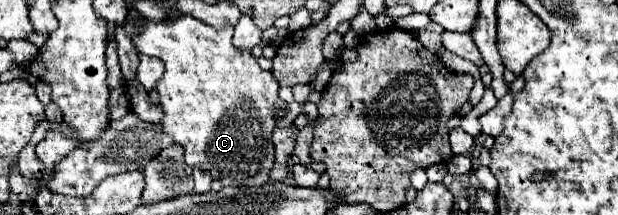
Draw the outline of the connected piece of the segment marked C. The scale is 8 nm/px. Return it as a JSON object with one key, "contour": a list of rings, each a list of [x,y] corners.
{"contour":[[[179,16],[175,22],[151,22],[151,20],[145,20],[143,24],[143,32],[139,32],[139,36],[133,38],[133,44],[135,48],[141,52],[141,54],[147,54],[147,56],[157,56],[159,60],[163,60],[165,64],[165,72],[161,76],[161,80],[155,84],[155,90],[159,92],[159,104],[163,108],[163,120],[161,120],[161,126],[163,126],[163,132],[171,134],[175,138],[177,144],[181,144],[185,148],[185,160],[189,166],[205,166],[213,178],[221,180],[223,186],[253,186],[253,184],[265,184],[269,180],[269,172],[273,168],[273,162],[275,162],[275,148],[271,144],[271,134],[273,134],[273,128],[275,128],[275,118],[273,118],[273,106],[285,106],[285,102],[279,98],[279,84],[275,80],[275,76],[269,72],[269,70],[261,70],[261,66],[257,64],[257,58],[249,52],[249,50],[239,50],[231,44],[231,38],[233,38],[233,28],[223,28],[223,30],[217,30],[217,28],[211,28],[209,24],[203,24],[199,20],[195,20],[193,16]]]}

